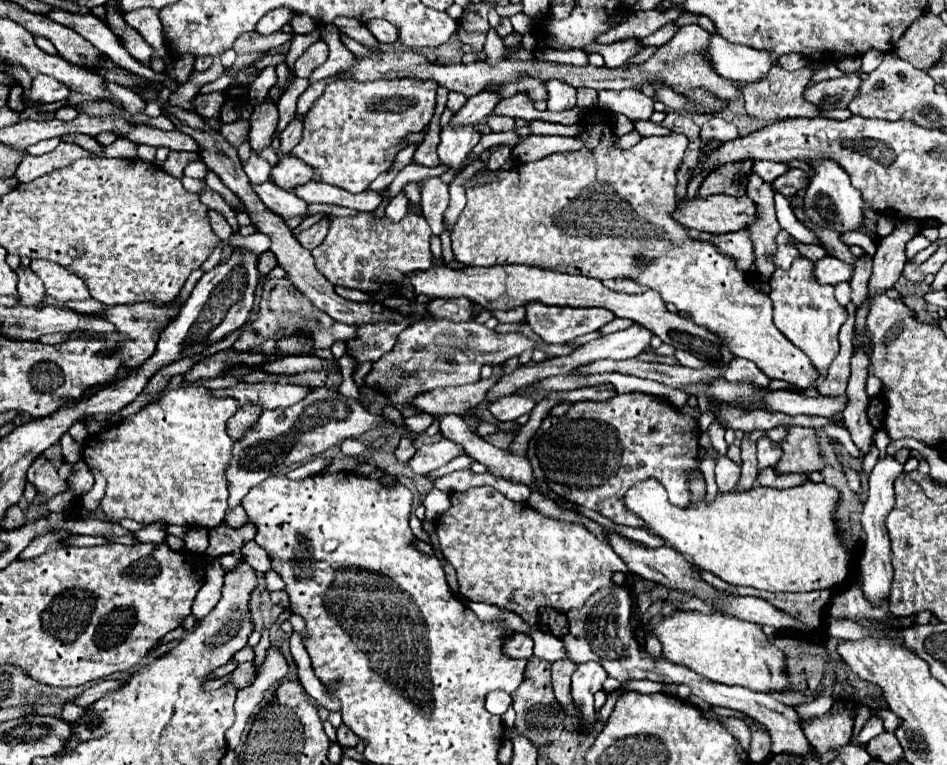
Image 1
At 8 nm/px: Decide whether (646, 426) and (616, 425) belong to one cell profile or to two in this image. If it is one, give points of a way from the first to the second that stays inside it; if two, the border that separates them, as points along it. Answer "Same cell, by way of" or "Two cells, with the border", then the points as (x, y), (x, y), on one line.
Same cell, by way of (633, 417)

